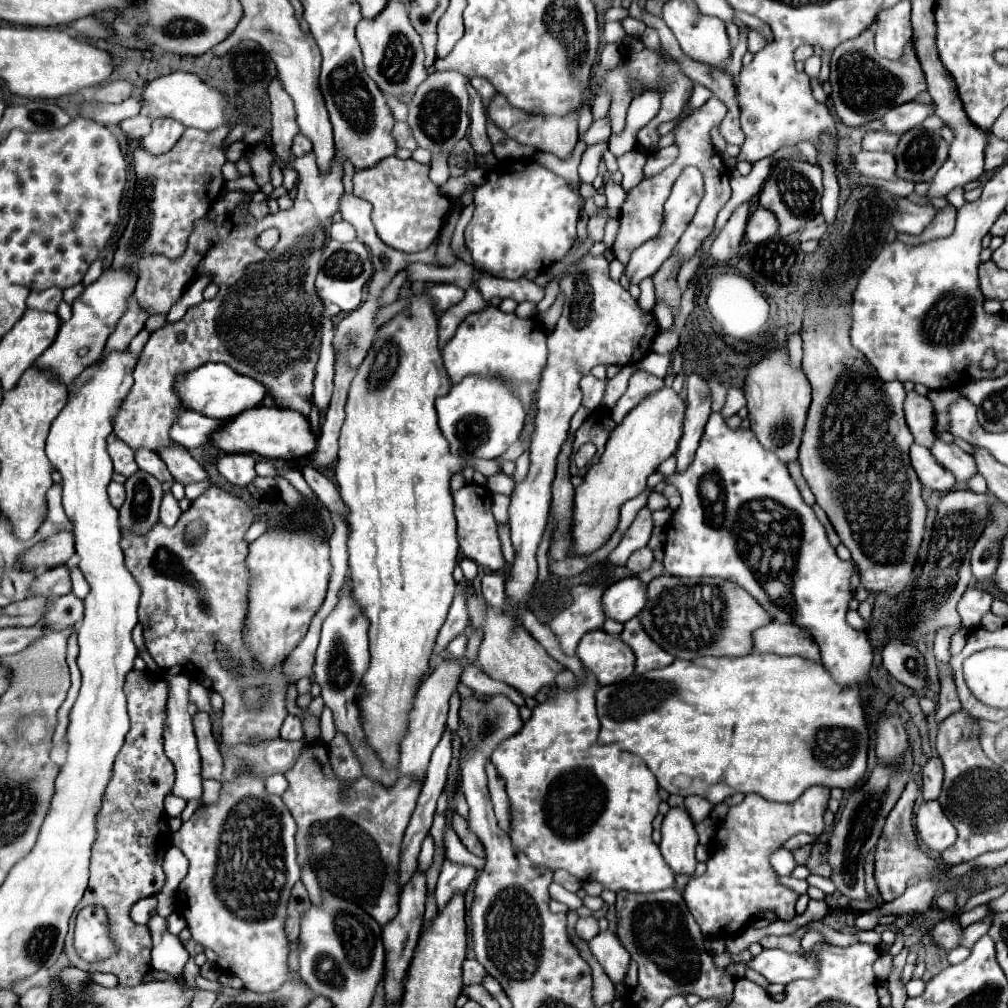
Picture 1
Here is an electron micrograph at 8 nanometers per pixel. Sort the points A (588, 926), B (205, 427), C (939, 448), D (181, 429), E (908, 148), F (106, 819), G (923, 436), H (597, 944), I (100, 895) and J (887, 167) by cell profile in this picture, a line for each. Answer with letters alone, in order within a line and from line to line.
A
B D
C
E
F I
G
H
J

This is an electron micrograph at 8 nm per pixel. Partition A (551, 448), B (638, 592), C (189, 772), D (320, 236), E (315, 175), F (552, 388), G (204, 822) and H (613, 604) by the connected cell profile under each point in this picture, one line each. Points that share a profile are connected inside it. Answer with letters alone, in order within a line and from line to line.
A F
B H
C
D E
G

